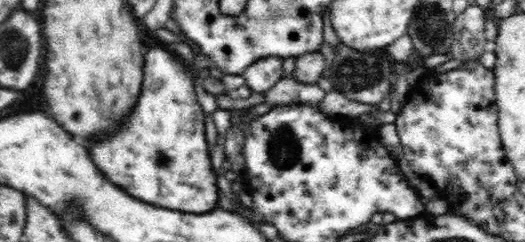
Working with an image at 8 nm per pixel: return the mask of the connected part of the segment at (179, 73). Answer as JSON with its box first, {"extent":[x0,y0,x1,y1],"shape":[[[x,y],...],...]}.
{"extent":[89,43,220,214],"shape":[[[158,43],[150,45],[143,63],[143,79],[137,103],[112,128],[89,137],[92,139],[89,153],[104,177],[114,186],[122,185],[132,197],[174,211],[199,214],[219,207],[220,190],[216,185],[217,175],[212,168],[204,134],[206,114],[194,92],[194,81],[188,75],[184,65],[170,51]]]}

